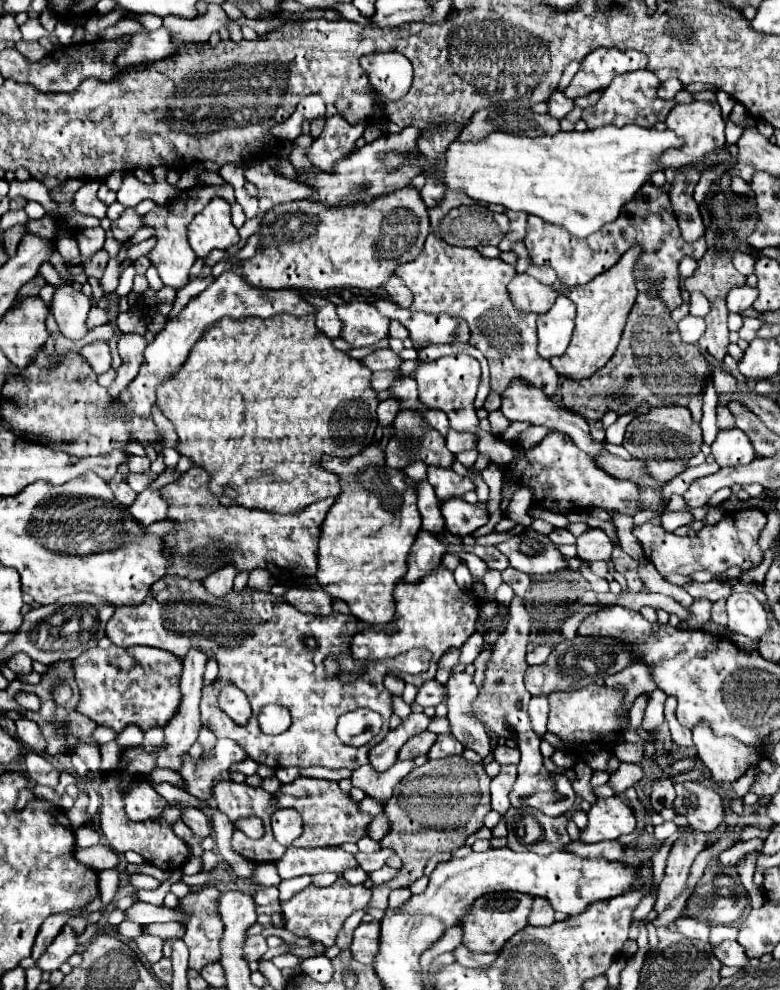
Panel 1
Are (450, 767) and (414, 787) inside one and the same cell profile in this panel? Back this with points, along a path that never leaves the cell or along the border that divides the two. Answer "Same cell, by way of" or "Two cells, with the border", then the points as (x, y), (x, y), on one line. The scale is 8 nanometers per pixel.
Same cell, by way of (438, 783)

